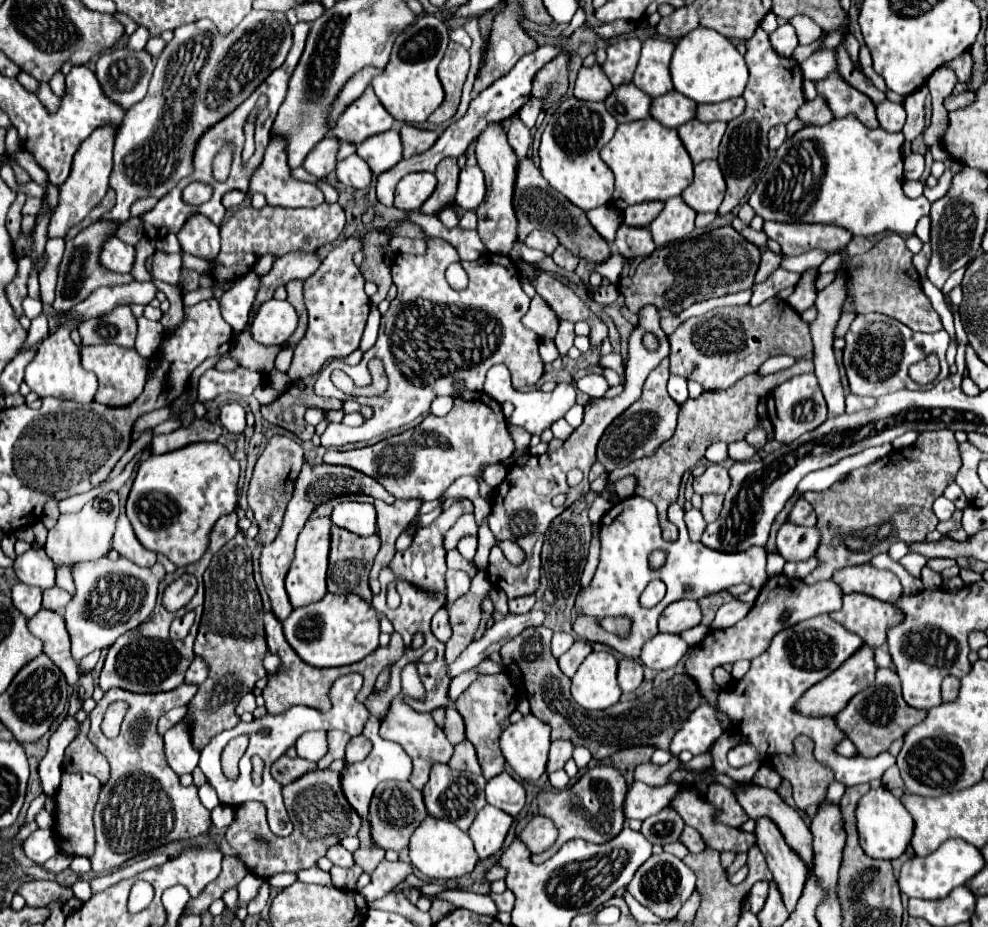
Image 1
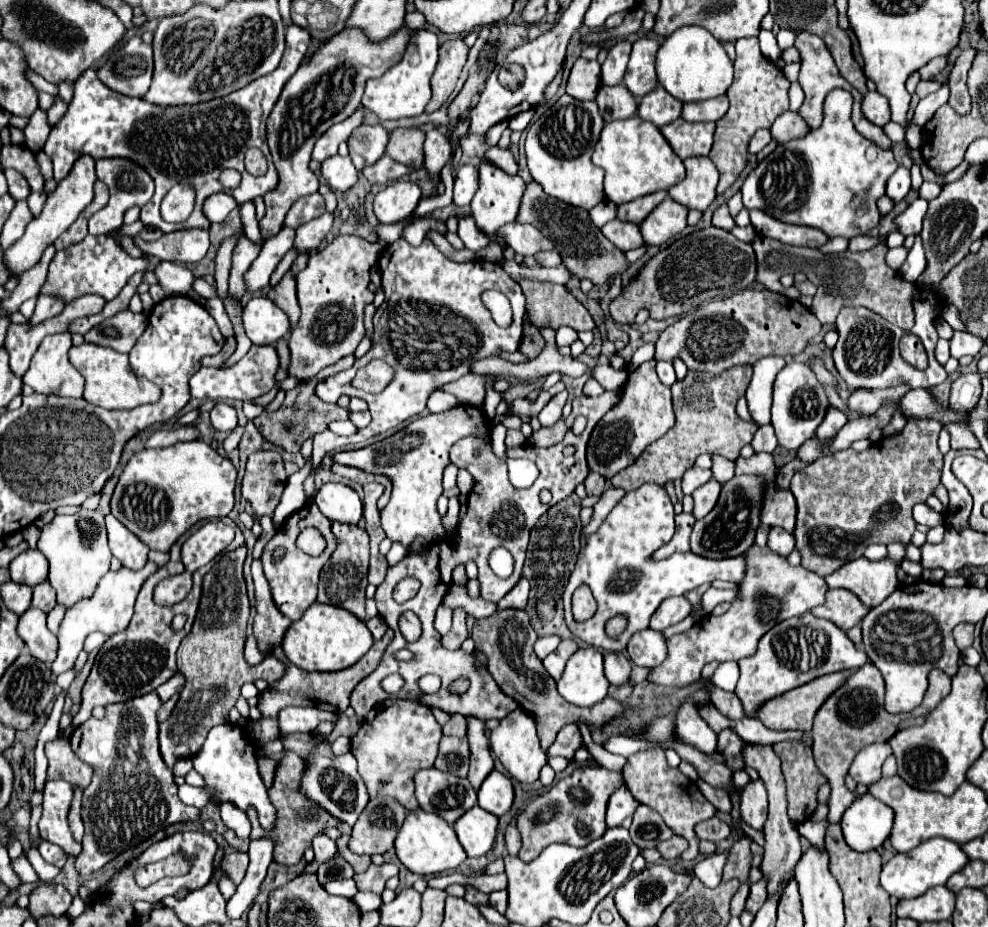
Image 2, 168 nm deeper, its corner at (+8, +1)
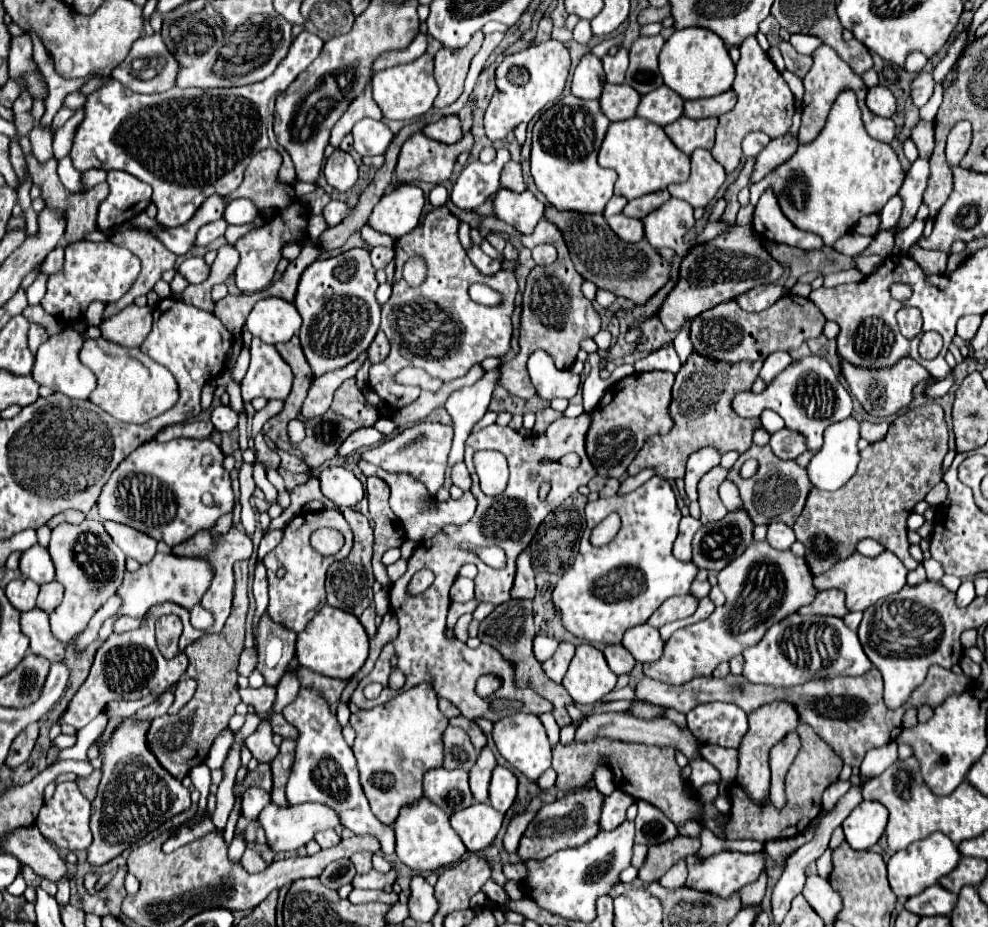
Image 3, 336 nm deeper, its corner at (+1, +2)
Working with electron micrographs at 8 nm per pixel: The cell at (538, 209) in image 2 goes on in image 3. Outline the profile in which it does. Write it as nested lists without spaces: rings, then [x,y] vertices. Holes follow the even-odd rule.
[[[545,206],[545,220],[553,222],[569,246],[571,260],[575,264],[575,270],[589,282],[593,282],[597,288],[605,288],[613,292],[615,296],[629,298],[637,304],[647,302],[669,278],[669,262],[663,260],[657,250],[647,242],[641,240],[637,244],[623,242],[613,234],[607,220],[601,214],[581,214],[581,212],[569,212],[569,210],[557,210],[555,206]]]

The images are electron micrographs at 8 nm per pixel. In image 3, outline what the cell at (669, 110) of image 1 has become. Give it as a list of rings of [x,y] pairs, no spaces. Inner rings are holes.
[[[661,86],[641,98],[637,116],[643,116],[645,120],[651,120],[659,126],[667,126],[683,116],[683,104],[685,102],[679,98],[679,94],[667,86]]]

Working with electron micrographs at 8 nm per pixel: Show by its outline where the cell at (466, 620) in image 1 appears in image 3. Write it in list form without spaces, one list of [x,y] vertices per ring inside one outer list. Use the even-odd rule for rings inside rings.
[[[463,614],[463,616],[457,620],[457,626],[455,626],[455,638],[457,638],[457,640],[467,642],[467,638],[469,638],[469,634],[467,634],[469,622],[471,622],[471,614]]]

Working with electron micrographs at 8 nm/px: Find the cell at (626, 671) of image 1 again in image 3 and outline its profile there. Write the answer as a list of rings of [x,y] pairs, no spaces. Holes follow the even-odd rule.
[[[621,644],[607,646],[607,648],[603,650],[603,654],[605,654],[605,660],[607,660],[609,668],[611,668],[617,676],[629,674],[629,672],[633,670],[633,666],[635,666],[635,658],[633,658],[631,652],[625,650]]]

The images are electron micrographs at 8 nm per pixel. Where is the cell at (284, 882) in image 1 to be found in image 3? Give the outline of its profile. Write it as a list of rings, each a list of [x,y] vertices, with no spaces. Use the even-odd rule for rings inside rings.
[[[335,830],[319,832],[319,834],[315,836],[315,840],[317,840],[317,844],[319,844],[321,848],[331,848],[331,846],[337,846],[337,844],[341,842],[341,838],[335,834]]]

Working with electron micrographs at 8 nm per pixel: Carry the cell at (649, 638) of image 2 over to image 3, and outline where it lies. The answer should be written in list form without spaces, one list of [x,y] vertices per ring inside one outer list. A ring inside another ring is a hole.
[[[639,624],[627,630],[623,636],[623,646],[633,654],[637,662],[655,662],[663,654],[663,638],[651,624]]]

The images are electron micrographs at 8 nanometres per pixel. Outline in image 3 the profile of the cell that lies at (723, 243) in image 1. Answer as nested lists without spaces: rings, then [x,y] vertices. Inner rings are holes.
[[[735,226],[729,234],[717,236],[705,244],[693,246],[683,258],[679,268],[679,278],[675,288],[667,294],[661,304],[657,318],[667,330],[681,330],[685,322],[693,320],[697,314],[741,296],[743,292],[759,286],[773,284],[783,276],[783,266],[779,266],[767,250],[761,246],[759,236],[751,226]]]

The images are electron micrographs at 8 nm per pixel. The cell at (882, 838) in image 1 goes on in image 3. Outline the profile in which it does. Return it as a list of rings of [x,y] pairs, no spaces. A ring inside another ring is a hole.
[[[861,802],[843,822],[845,840],[855,850],[869,850],[885,834],[887,808],[879,802]]]

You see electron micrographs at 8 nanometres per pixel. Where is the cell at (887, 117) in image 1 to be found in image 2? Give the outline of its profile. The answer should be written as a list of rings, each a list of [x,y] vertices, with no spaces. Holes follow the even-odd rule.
[[[872,91],[864,97],[862,101],[862,113],[874,123],[884,127],[890,121],[890,107],[888,107],[888,99],[884,99],[884,95],[880,95],[878,91]]]

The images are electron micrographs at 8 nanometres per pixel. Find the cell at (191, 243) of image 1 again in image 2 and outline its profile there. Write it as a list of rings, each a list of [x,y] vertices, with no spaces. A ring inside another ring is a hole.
[[[184,229],[168,233],[158,241],[142,241],[140,237],[134,237],[134,245],[144,255],[154,255],[162,261],[196,263],[206,255],[210,241],[206,229]]]

